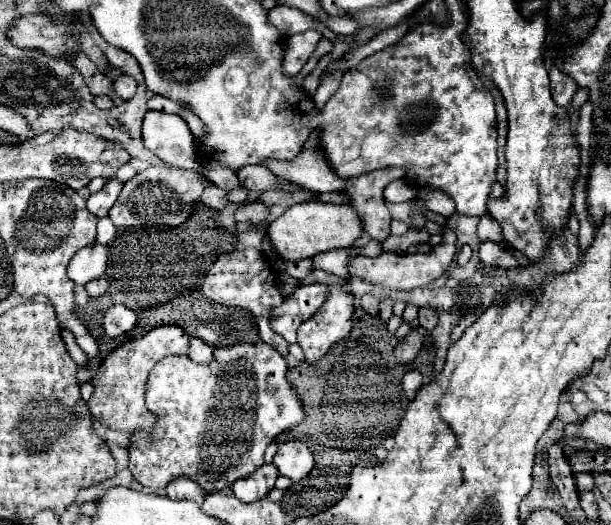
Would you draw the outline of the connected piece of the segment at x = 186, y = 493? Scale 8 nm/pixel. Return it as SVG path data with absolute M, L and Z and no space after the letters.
M177 477L177 481L171 481L165 487L165 495L169 499L187 499L187 501L195 501L197 505L203 503L205 493L207 491L201 489L195 481L189 481L189 479L183 479L183 477Z

